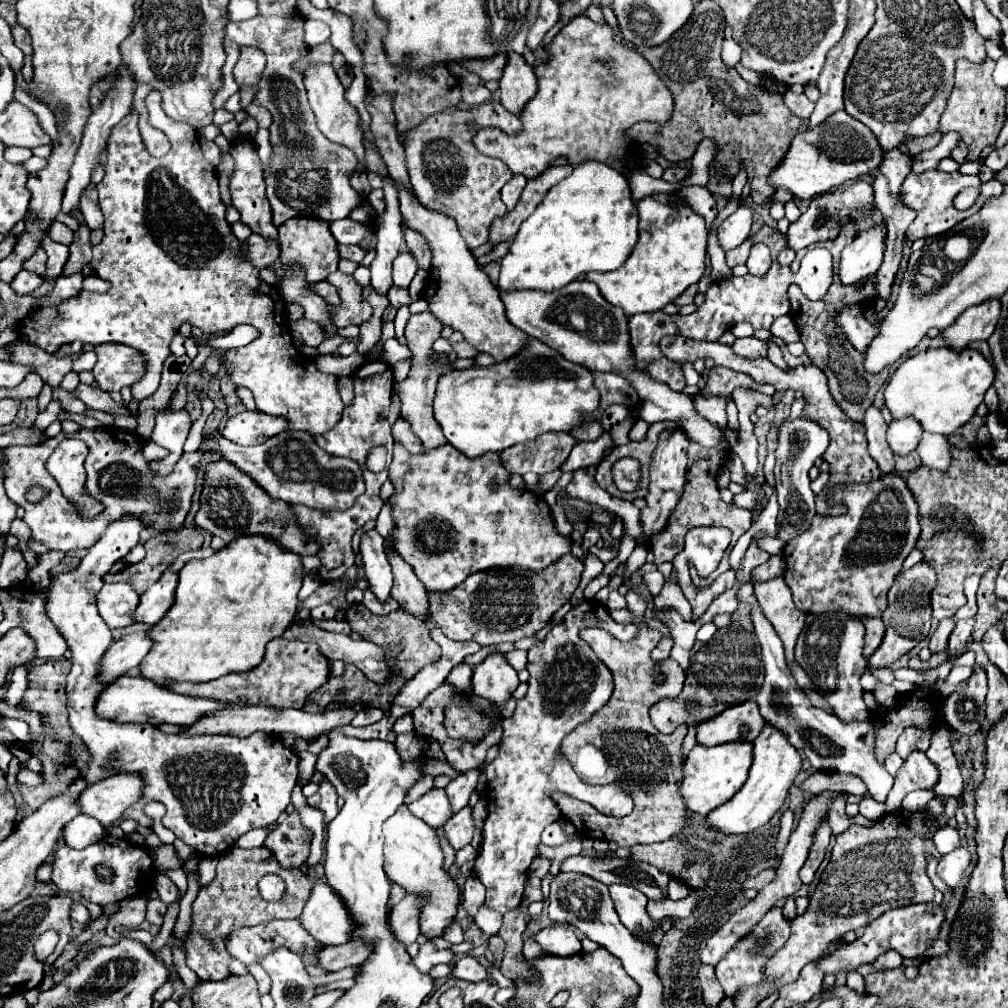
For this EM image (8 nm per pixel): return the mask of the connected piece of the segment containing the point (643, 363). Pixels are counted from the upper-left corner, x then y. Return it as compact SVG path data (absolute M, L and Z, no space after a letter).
M775 261L771 265L771 269L767 271L767 275L761 279L753 277L753 275L745 275L745 277L731 277L731 279L715 281L705 295L705 303L701 307L697 307L691 315L679 315L679 313L667 315L663 311L631 315L629 331L631 331L631 341L635 345L637 365L641 369L647 369L647 373L651 377L655 377L657 381L663 381L671 389L681 391L685 387L685 377L681 373L681 365L669 361L659 351L659 339L663 335L685 335L691 339L717 341L719 335L723 335L725 331L729 331L733 325L737 325L741 321L751 323L755 329L771 329L771 325L777 317L789 313L787 289L791 283L795 283L795 275L791 273L791 269L783 267Z

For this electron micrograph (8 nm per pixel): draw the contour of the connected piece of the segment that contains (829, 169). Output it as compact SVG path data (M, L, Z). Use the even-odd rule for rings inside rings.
M837 111L831 117L827 117L823 125L795 135L783 161L769 173L767 183L773 189L791 191L793 197L813 199L849 179L857 179L873 171L881 163L881 159L883 149L879 147L871 129L867 129L861 121L855 121L845 111Z

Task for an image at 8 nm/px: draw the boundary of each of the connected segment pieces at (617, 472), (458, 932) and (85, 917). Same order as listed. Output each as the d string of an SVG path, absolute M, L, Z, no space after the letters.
M623 457L613 465L613 475L621 491L635 491L639 481L639 461L631 457Z
M454 920L448 928L446 928L442 938L453 944L461 944L464 942L463 930L456 920Z
M75 901L75 903L73 903L71 919L73 919L73 921L77 921L77 923L81 923L81 925L87 925L87 923L91 921L91 913L89 913L89 909L87 909L83 903Z

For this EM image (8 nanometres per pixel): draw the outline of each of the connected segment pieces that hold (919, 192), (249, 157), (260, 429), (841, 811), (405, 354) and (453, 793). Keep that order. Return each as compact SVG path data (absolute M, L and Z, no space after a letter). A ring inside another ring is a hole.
M929 169L923 173L911 171L903 181L903 203L907 207L911 207L917 213L917 217L907 229L907 239L917 241L917 239L941 235L941 233L953 229L959 221L975 215L991 197L999 197L999 193L1003 193L1003 185L997 179L991 179L991 181L987 181L987 185L981 187L981 197L975 201L975 205L969 211L957 211L953 207L953 195L957 195L963 187L971 187L971 185L981 187L981 179L977 175L961 175L959 171L955 171L955 173L945 173L939 169Z
M239 137L237 143L231 143L231 157L235 159L235 171L229 179L229 191L231 191L231 205L241 213L241 221L245 225L249 225L253 229L253 233L263 235L265 239L277 239L277 227L273 225L273 217L271 217L271 207L269 201L265 197L265 181L263 181L263 167L261 161L257 157L257 149L255 147L245 147L245 143L253 143L245 137Z
M255 409L231 417L223 427L223 437L237 445L259 445L285 429L287 421L283 421L283 417L267 417L267 413L259 413Z
M837 797L837 799L833 801L831 811L829 811L829 827L831 827L833 835L839 835L845 827L858 823L864 827L872 827L876 821L873 823L865 817L849 817L849 815L845 813L845 801L843 801L843 797Z
M396 337L390 338L385 341L382 351L382 361L393 365L399 361L412 358L412 353L406 345L402 345ZM385 349L385 356L384 356ZM385 357L385 358L384 358Z
M477 769L465 771L463 775L459 775L457 779L453 779L453 781L445 787L453 815L459 813L459 809L463 809L463 807L469 803L469 797L471 797L475 785L477 785L477 775L479 775Z

